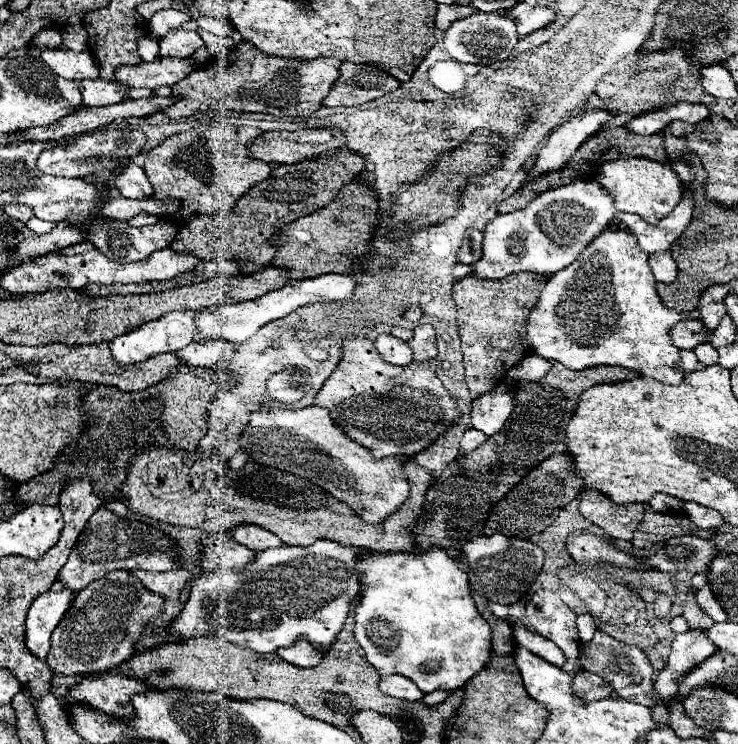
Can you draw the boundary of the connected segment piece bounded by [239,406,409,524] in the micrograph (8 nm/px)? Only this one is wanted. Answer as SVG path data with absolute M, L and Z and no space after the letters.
M259 408L251 412L251 420L239 444L249 460L307 478L331 492L337 500L347 502L371 524L385 520L409 498L409 482L401 474L401 464L387 464L387 458L375 460L367 448L349 440L335 426L327 408Z

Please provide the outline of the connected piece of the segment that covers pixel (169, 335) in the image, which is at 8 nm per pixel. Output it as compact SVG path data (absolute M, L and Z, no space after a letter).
M169 312L159 320L147 322L141 328L129 332L129 334L121 334L117 338L113 338L109 342L111 346L111 356L119 362L119 364L139 364L145 362L157 354L167 354L167 352L177 352L181 350L185 344L189 344L193 340L193 332L195 332L195 324L193 324L193 314L195 312Z

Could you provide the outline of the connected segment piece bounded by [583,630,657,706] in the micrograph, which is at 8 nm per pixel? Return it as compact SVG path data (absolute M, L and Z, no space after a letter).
M597 630L589 648L583 652L583 658L585 658L583 660L585 670L589 670L597 676L603 676L623 700L643 704L643 706L651 706L657 702L657 696L653 692L653 666L651 666L651 660L647 658L647 654L639 646L625 644L625 642L609 636L607 632Z

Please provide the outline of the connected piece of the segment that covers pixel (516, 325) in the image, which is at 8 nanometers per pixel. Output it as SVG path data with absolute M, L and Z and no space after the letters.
M515 272L505 280L481 280L479 276L469 274L453 286L453 302L457 306L461 350L465 360L465 380L473 398L491 392L495 382L531 352L525 326L545 282L547 280L539 274Z

